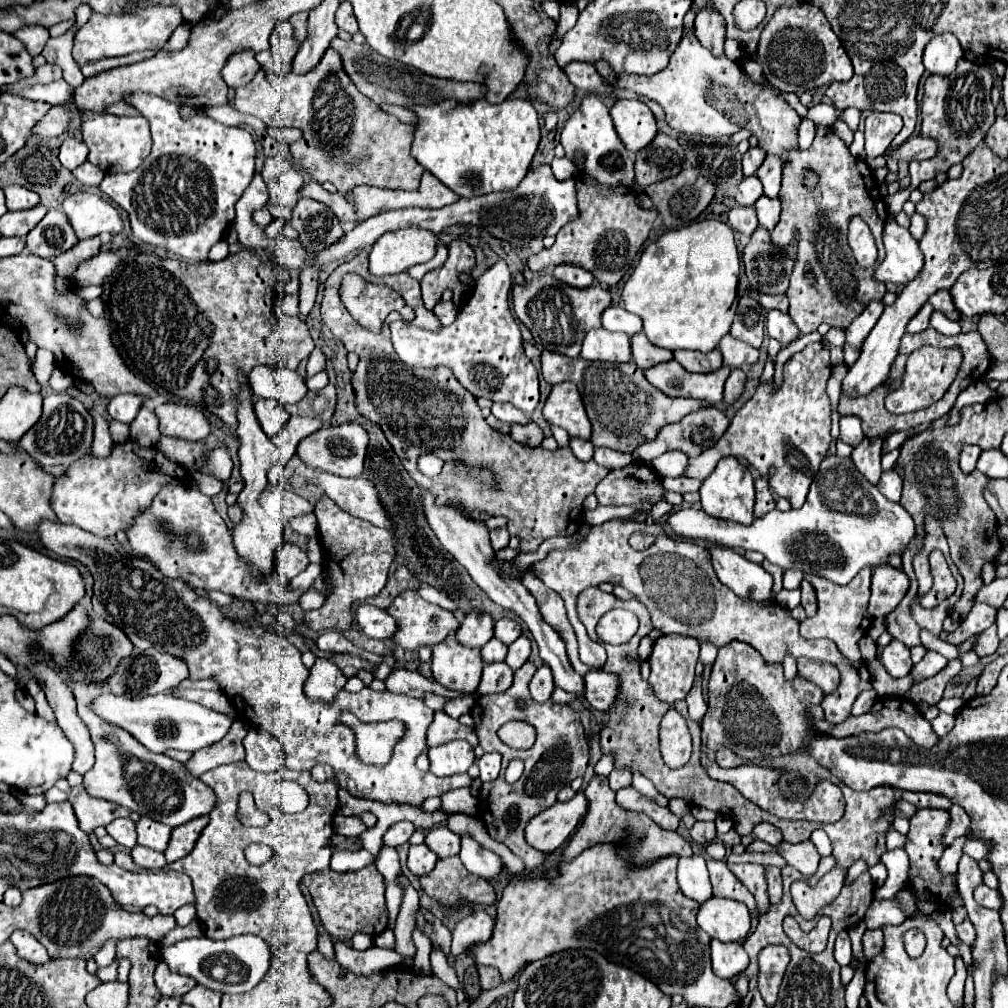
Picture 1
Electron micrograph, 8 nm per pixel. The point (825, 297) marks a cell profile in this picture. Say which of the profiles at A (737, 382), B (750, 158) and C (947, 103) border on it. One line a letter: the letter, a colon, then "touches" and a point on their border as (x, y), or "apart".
A: apart
B: apart
C: touches (885, 206)

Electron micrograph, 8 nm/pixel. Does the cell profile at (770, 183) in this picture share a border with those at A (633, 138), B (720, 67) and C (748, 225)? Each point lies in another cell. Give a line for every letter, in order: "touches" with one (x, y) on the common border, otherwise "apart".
A: apart
B: touches (776, 155)
C: apart

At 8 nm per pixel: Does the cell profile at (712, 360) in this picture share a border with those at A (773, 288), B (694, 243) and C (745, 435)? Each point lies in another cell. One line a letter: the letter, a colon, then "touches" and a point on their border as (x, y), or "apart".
A: apart
B: touches (695, 350)
C: apart

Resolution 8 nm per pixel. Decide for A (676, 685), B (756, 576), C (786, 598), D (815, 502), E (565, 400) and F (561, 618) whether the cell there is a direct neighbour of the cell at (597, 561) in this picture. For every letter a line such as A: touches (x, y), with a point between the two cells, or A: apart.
A: touches (684, 635)
B: touches (730, 588)
C: touches (781, 605)
D: touches (678, 537)
E: apart
F: touches (559, 596)

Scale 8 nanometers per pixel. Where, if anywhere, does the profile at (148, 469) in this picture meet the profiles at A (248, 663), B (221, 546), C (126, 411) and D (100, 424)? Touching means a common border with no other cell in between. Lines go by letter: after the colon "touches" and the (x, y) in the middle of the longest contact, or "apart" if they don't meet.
A: touches (84, 530)
B: touches (154, 498)
C: apart
D: touches (102, 456)

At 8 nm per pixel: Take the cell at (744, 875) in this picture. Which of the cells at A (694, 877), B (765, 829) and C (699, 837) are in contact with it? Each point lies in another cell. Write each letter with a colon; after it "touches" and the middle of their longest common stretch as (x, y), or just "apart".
A: apart
B: apart
C: apart

